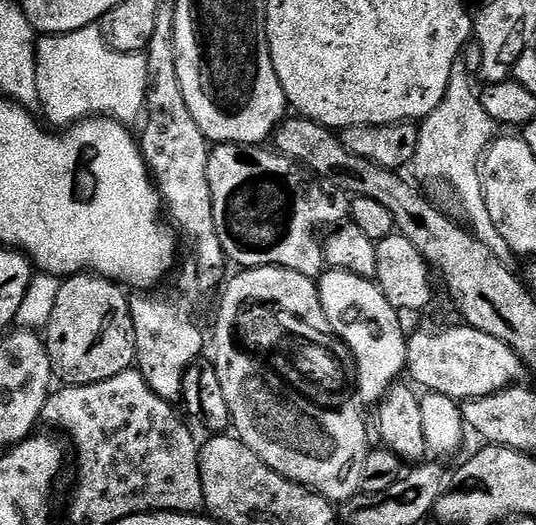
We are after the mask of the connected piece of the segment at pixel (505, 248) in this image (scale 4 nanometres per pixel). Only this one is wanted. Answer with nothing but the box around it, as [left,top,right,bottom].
[410,62,512,258]

